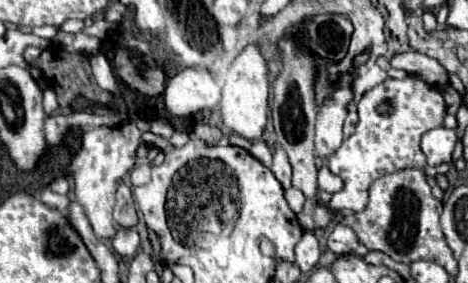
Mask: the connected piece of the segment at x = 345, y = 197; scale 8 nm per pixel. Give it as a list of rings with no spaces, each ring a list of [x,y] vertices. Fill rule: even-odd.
[[[408,75],[406,79],[386,79],[378,87],[364,93],[358,103],[358,125],[352,137],[348,137],[340,149],[328,159],[332,173],[346,179],[346,187],[334,193],[330,199],[332,211],[352,209],[362,211],[368,201],[368,187],[382,175],[400,169],[424,169],[426,157],[420,151],[420,139],[426,131],[442,127],[447,115],[446,103],[438,87]]]

